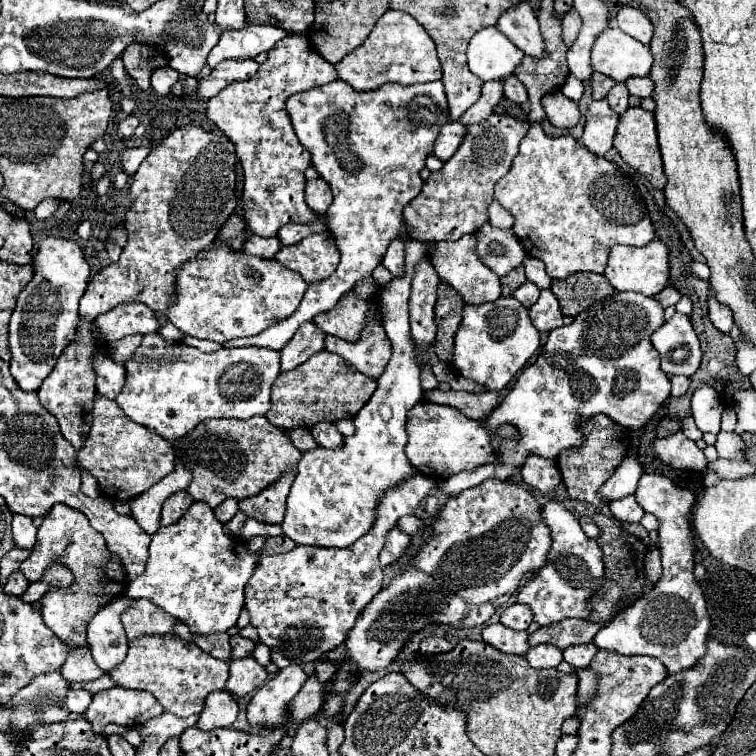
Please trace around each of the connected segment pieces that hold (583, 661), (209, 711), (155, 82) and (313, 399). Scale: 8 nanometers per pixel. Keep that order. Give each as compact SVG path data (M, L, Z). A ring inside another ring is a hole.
M579 644L579 646L571 646L563 650L563 660L571 664L573 668L587 668L595 654L597 654L595 644Z
M225 690L211 692L205 698L205 708L199 714L199 720L195 726L205 732L215 728L229 728L235 722L237 714L239 714L239 706L233 700L233 696L229 696L229 692Z
M157 68L153 74L151 74L151 86L157 94L165 96L169 94L171 86L179 80L179 72L177 70L171 70L171 68Z
M321 350L313 354L301 368L279 374L271 390L271 410L265 414L265 418L281 430L291 430L297 426L309 428L323 420L337 422L341 418L353 418L355 412L359 412L373 396L375 388L377 380L361 374L341 356Z

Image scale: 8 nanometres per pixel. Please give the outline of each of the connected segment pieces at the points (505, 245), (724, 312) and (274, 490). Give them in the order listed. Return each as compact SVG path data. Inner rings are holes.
M483 224L481 230L475 232L475 238L479 260L497 276L505 276L525 258L525 248L511 228L503 230L491 224Z
M713 294L709 296L707 306L709 306L709 318L711 318L711 322L713 322L721 332L729 334L731 328L733 328L733 312L731 312L731 308L725 306L725 304L721 304Z
M289 468L277 482L267 486L257 496L239 500L239 510L245 512L249 518L257 518L267 524L281 524L285 512L285 498L291 490L291 484L297 476L297 468Z

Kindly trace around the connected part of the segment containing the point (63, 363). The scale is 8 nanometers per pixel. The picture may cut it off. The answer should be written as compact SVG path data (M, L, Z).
M81 320L77 340L69 348L65 348L57 366L53 368L49 378L45 378L45 382L39 388L41 406L57 418L61 434L73 444L75 450L79 450L83 446L83 442L91 430L91 408L93 408L93 398L95 398L95 372L93 372L91 356L93 356L95 348L101 344L97 334L99 332L93 322Z

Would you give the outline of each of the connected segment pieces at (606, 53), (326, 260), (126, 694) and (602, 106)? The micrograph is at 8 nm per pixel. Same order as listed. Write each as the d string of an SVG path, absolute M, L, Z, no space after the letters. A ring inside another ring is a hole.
M607 28L597 36L591 52L593 70L601 72L615 82L625 82L633 76L647 76L653 66L649 46L627 36L619 28Z
M323 232L311 234L299 244L283 246L273 256L273 260L297 272L307 284L315 284L327 280L335 272L339 264L339 254L337 246L333 244L333 236L329 232Z
M111 688L93 696L93 702L85 710L85 718L93 724L95 732L101 734L107 724L137 726L153 716L159 716L163 706L149 694L127 688Z
M597 100L589 104L585 114L585 126L581 144L589 148L597 156L605 156L607 150L613 148L613 136L619 122L619 116L609 108L607 100Z

